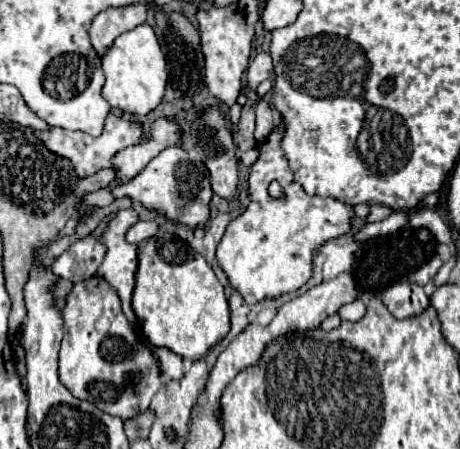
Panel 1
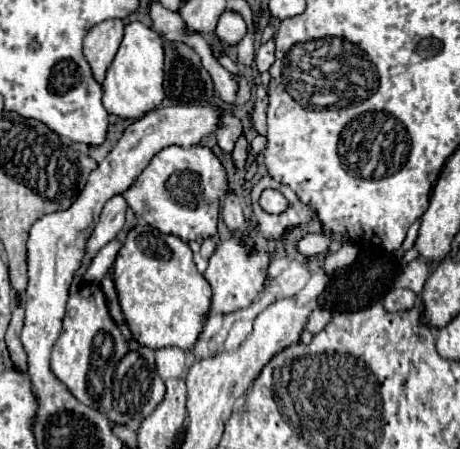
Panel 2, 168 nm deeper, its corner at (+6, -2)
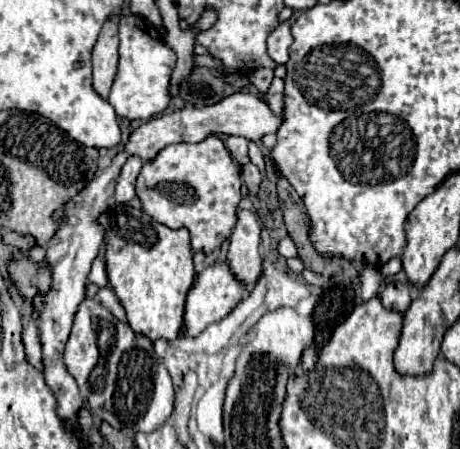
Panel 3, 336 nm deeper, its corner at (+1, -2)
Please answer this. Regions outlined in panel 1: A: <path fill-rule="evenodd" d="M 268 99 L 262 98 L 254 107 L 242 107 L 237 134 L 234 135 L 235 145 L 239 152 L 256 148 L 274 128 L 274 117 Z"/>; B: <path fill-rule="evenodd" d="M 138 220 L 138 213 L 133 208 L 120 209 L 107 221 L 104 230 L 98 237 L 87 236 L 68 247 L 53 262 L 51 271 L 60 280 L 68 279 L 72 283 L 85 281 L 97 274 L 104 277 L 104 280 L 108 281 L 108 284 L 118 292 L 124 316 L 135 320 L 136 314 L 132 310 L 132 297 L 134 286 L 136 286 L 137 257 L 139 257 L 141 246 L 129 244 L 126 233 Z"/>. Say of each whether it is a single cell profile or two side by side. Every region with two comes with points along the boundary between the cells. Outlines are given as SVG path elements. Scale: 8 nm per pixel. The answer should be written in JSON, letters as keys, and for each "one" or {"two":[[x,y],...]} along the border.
{"A":{"two":[[254,107],[253,136],[257,142]]},"B":{"two":[[97,237],[105,247],[103,258],[96,270],[97,273]]}}

